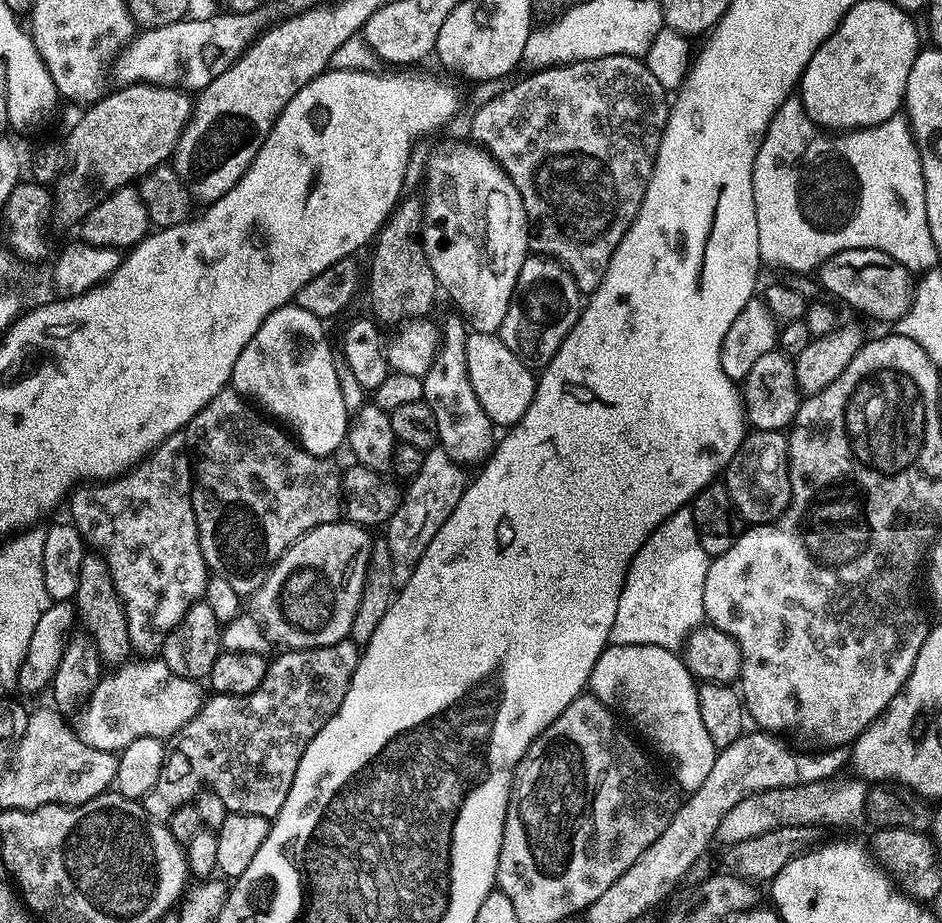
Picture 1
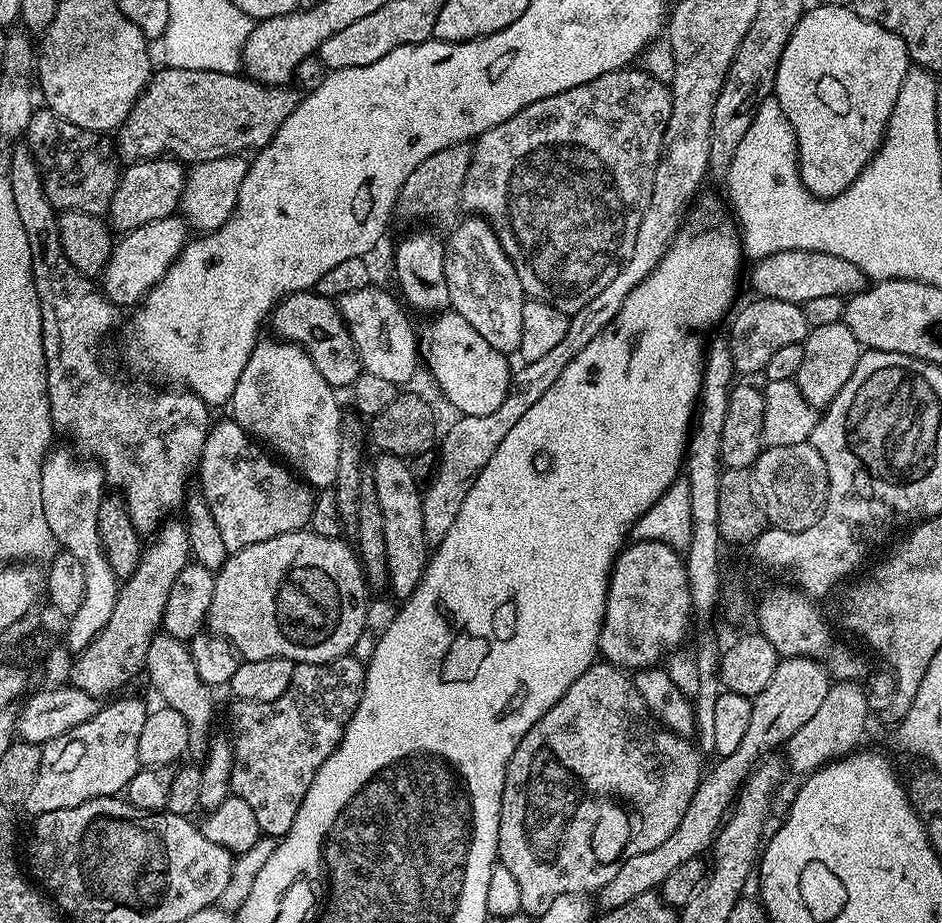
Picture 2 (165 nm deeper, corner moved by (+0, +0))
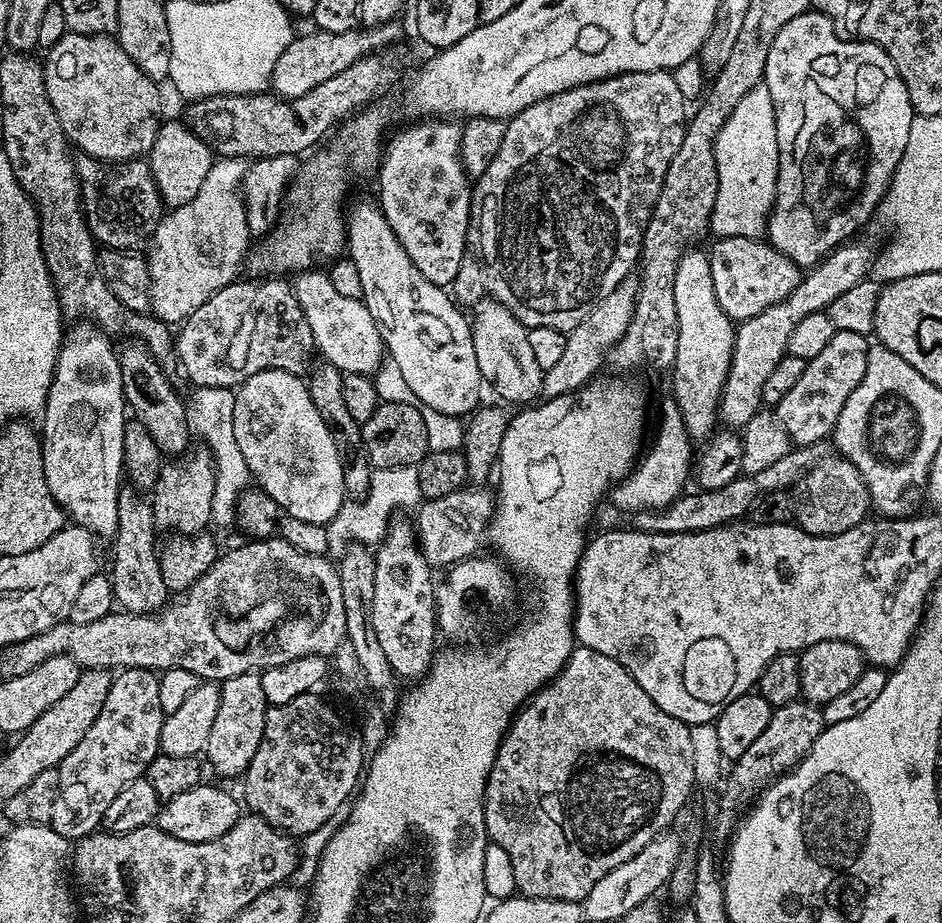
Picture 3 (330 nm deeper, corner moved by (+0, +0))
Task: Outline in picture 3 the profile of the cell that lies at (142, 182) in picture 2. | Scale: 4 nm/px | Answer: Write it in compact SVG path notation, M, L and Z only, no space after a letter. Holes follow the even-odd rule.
M165 119L154 138L154 146L146 154L148 168L152 171L154 182L160 191L160 199L169 209L182 206L198 194L202 182L206 182L206 174L210 174L214 163L214 153L207 142L198 138L187 123Z

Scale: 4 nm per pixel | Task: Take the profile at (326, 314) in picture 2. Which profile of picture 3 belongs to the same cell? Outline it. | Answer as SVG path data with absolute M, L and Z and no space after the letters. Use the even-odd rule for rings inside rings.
M252 280L245 284L233 282L218 290L206 302L202 302L202 306L194 310L194 314L183 320L178 328L180 333L177 336L175 333L174 336L174 348L176 344L180 368L188 375L192 386L226 387L235 390L246 382L246 378L262 370L277 368L300 374L309 367L308 355L313 355L314 352L310 326L298 306L298 298L292 293L291 283L284 280L264 280L261 284L255 284Z

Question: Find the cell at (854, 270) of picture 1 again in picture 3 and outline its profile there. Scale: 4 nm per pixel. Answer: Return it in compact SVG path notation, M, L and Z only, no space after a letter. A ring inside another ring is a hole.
M725 236L708 252L716 304L733 322L743 322L782 302L800 285L801 269L777 248L760 238Z

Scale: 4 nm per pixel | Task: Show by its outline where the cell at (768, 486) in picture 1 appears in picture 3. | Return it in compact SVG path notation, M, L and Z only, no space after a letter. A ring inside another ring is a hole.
M829 458L808 469L794 485L792 501L794 523L812 536L842 534L866 519L870 512L868 487L858 470L848 460Z

